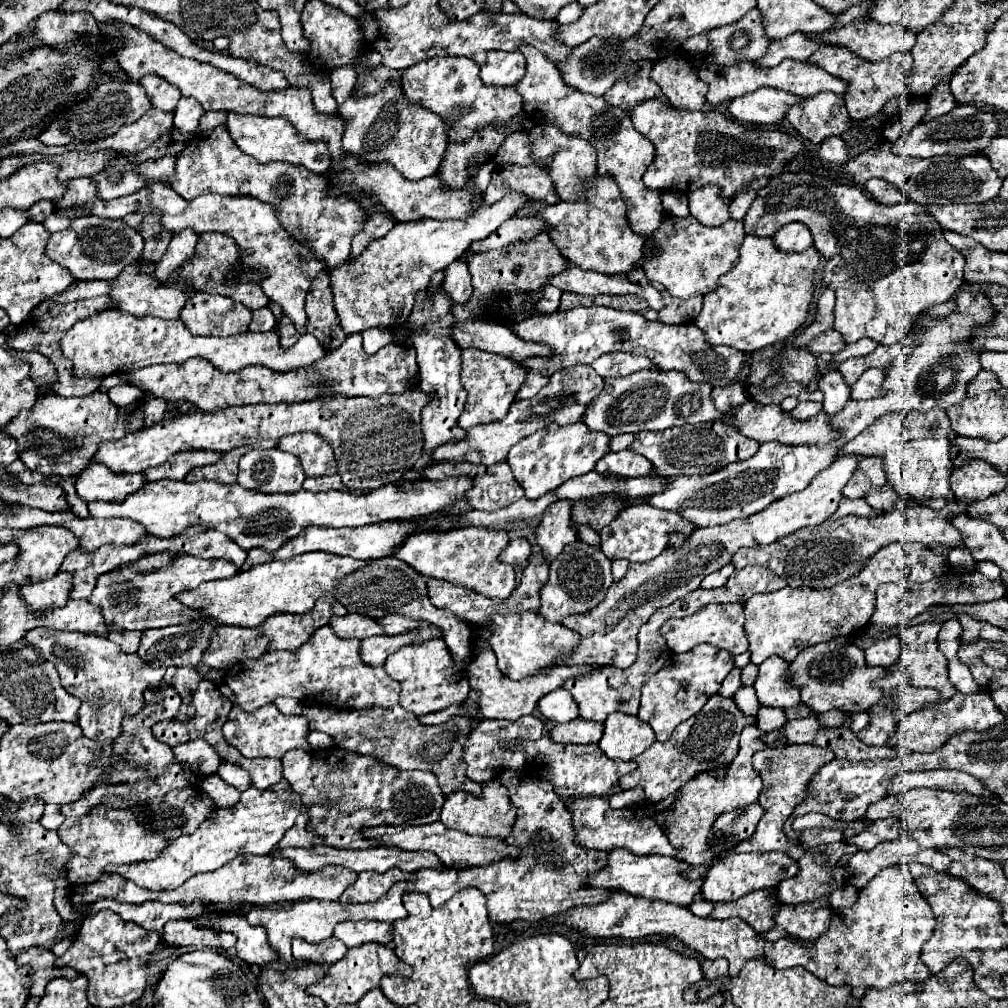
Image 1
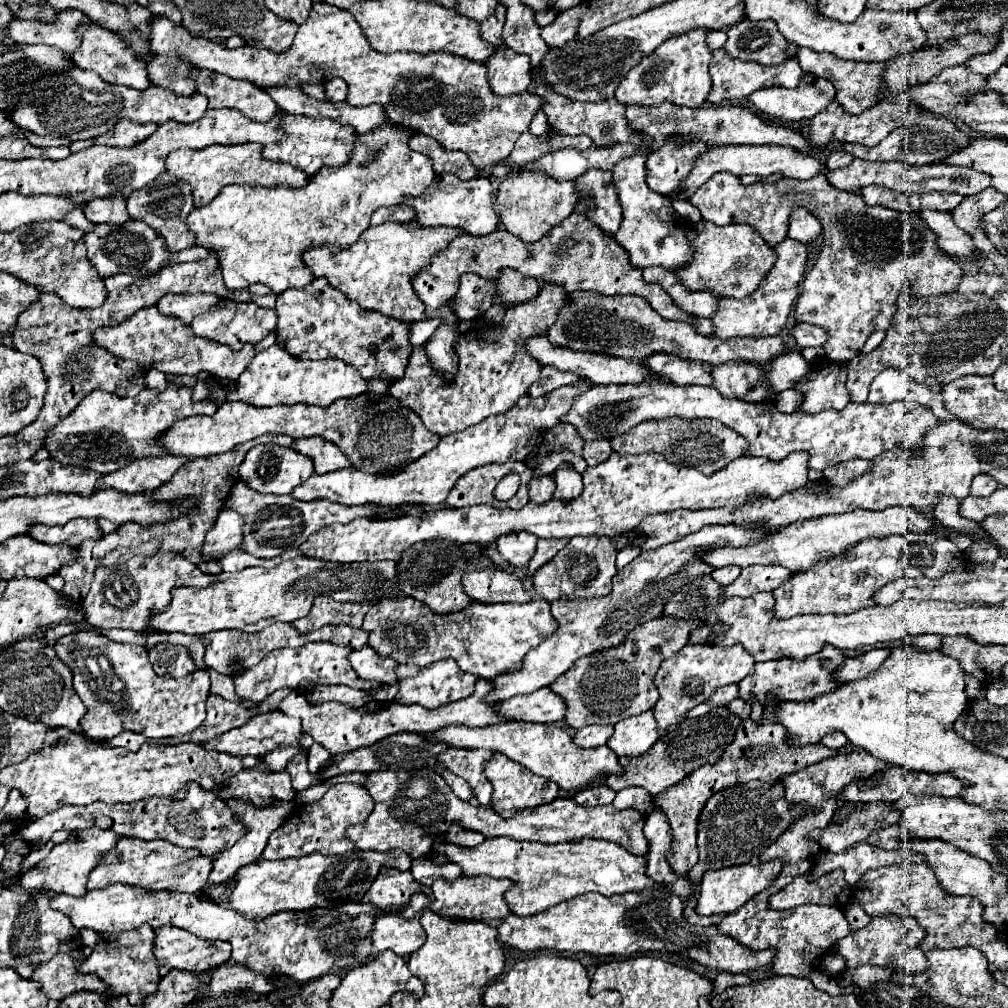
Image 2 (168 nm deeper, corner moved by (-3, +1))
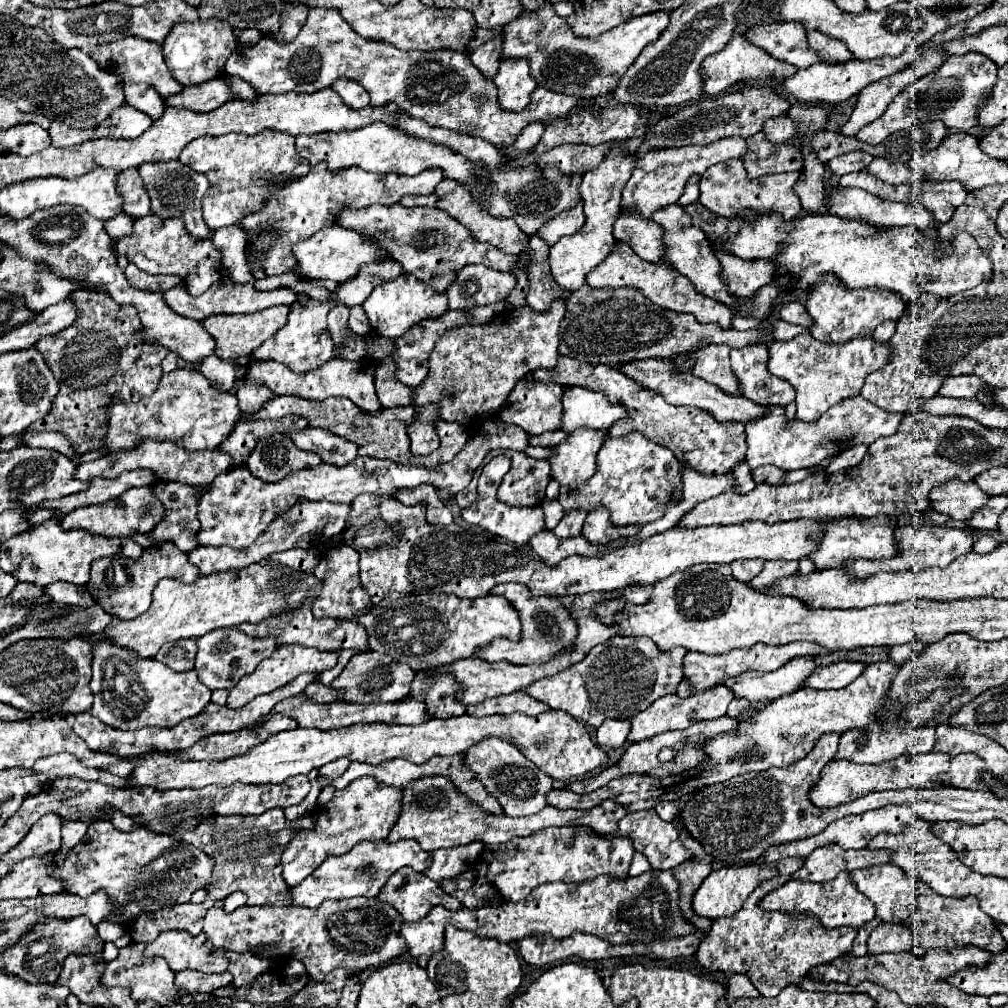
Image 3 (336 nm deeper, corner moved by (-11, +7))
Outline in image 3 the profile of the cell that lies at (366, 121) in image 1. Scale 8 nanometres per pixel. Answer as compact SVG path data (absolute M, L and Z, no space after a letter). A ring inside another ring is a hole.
M319 162L317 166L311 168L309 174L305 174L303 178L295 178L295 180L281 180L277 182L275 178L269 180L269 194L267 198L263 200L263 206L261 210L257 212L251 212L247 214L239 226L245 230L247 234L247 240L249 240L249 268L255 264L255 260L259 256L263 256L261 260L261 268L265 270L267 276L277 276L277 274L289 274L289 272L295 272L295 258L291 254L291 246L299 240L305 240L309 236L313 236L317 230L321 228L327 228L327 226L335 226L335 210L343 210L343 206L355 206L355 210L363 208L363 206L373 206L373 204L383 204L383 206L389 206L389 204L395 204L399 202L401 196L405 194L433 194L435 186L443 180L443 172L441 170L423 170L423 174L417 174L417 176L403 176L403 174L371 174L371 172L365 172L365 170L359 170L359 168L347 168L347 170L339 170L339 172L331 172L327 170L327 166L323 166L323 162Z

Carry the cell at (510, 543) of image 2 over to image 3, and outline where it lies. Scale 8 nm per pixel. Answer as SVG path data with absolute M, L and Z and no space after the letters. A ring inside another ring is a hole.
M495 456L495 458L491 458L491 460L485 464L485 468L483 468L483 472L481 472L481 476L479 476L477 502L471 504L471 506L467 506L467 508L463 510L463 518L465 518L469 524L477 524L477 526L485 528L485 530L491 532L491 534L501 536L501 538L513 542L515 546L527 546L529 540L531 540L535 534L539 534L539 532L545 530L545 526L543 526L543 510L541 510L539 506L525 506L525 508L507 506L507 504L503 504L503 502L499 502L499 500L495 498L495 490L497 490L497 486L501 484L501 478L503 478L505 472L509 470L509 466L511 466L511 462L509 462L505 456Z

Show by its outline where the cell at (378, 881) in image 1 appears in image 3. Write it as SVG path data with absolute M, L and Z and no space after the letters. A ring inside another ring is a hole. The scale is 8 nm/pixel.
M403 868L393 874L389 878L389 884L383 886L377 898L381 902L391 904L403 916L405 922L417 922L437 904L449 910L461 908L461 902L455 896L443 892L439 884L411 868Z

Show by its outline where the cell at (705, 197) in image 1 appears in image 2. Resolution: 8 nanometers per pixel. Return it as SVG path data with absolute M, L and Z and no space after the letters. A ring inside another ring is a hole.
M717 172L689 200L699 208L703 220L717 226L749 224L771 246L787 238L793 208L805 206L821 220L821 254L803 280L795 318L797 322L821 326L829 334L823 350L835 362L853 360L861 354L871 332L891 326L905 282L911 282L919 296L935 296L939 292L953 292L963 274L959 264L953 264L945 252L935 248L935 236L927 224L923 226L917 212L903 214L883 206L867 206L859 194L833 188L823 174L809 180L781 178L773 184L757 182L743 186L733 174Z

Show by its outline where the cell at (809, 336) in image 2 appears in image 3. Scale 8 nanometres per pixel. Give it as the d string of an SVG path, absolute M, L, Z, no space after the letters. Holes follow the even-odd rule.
M789 302L787 306L781 308L781 318L789 324L797 324L803 328L811 328L811 318L805 310L805 306L801 306L799 302Z

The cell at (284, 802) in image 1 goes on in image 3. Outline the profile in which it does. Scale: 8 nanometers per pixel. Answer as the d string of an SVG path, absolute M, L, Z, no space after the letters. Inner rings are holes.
M97 820L89 824L85 838L73 848L69 860L65 860L53 876L63 880L63 888L71 894L89 896L101 888L123 904L123 914L111 914L111 922L119 918L131 918L141 912L157 912L169 906L189 902L191 894L207 884L211 878L215 860L203 854L195 846L175 842L167 848L165 834L151 834L147 828L137 828L135 832L119 832L109 820Z

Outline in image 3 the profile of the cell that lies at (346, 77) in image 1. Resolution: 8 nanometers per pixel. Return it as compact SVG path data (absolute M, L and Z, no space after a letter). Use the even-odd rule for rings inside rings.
M339 78L339 82L333 82L331 88L335 88L335 94L341 96L341 100L351 108L365 108L369 106L369 96L355 80Z

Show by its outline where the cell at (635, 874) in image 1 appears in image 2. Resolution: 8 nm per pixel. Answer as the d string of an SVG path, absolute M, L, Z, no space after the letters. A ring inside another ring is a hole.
M443 836L435 840L435 848L443 848L447 858L463 868L465 876L493 876L507 878L513 886L505 892L509 910L517 916L531 916L543 912L549 906L571 900L573 896L599 892L603 896L639 892L643 888L663 888L655 884L647 874L647 860L635 856L623 846L597 838L583 838L579 842L521 842L515 838L485 840L475 848L455 848L455 844L443 844Z

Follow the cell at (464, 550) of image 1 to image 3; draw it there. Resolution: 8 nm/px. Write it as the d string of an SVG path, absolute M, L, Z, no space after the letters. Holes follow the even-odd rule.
M497 584L497 586L491 588L491 594L505 596L519 610L523 630L521 630L519 642L497 638L479 652L479 658L487 660L487 662L507 660L507 662L513 662L513 664L529 664L529 662L537 664L537 662L547 662L551 656L555 656L563 648L569 648L571 642L575 640L575 634L577 634L575 622L571 620L567 608L557 598L551 598L551 596L537 598L523 584Z

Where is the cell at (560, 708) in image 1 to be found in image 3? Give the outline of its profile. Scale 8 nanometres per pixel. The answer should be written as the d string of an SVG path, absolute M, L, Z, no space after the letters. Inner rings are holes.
M515 692L499 698L491 698L487 702L475 704L467 708L467 714L471 716L491 716L491 714L513 714L523 712L527 716L537 716L551 710L545 702L539 702L537 698L531 698L527 692Z

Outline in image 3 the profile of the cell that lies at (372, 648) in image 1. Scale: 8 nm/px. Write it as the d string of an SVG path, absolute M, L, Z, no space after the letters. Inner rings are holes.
M365 650L355 654L347 662L345 670L331 682L331 686L337 690L345 690L341 698L345 702L393 702L393 700L401 700L403 696L409 696L409 684L413 676L415 672L409 666L395 662L391 656Z

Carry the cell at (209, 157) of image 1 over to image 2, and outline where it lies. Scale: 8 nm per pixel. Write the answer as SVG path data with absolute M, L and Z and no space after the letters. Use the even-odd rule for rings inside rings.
M231 144L231 146L211 146L201 150L175 150L167 156L167 170L175 172L181 180L187 180L193 188L195 206L207 206L217 192L227 184L263 184L263 186L275 186L275 184L291 184L291 186L303 186L309 176L285 162L273 162L265 160L261 156L263 144Z

